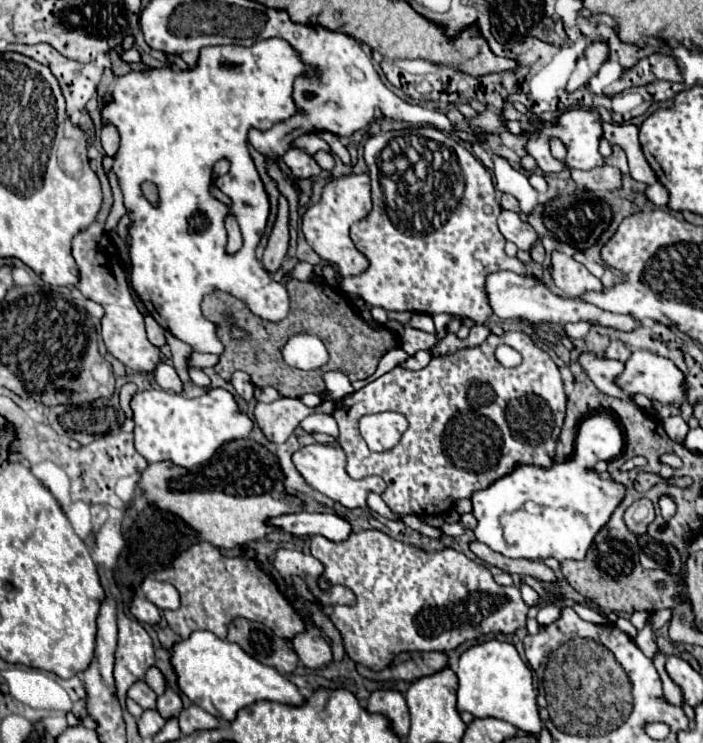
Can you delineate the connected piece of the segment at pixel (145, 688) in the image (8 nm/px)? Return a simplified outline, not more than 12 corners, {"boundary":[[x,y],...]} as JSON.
{"boundary":[[137,681],[129,697],[143,709],[155,709],[157,695],[145,683]]}

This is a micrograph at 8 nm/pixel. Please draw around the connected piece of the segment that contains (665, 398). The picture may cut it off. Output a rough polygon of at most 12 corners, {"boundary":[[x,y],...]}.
{"boundary":[[633,351],[617,383],[629,395],[681,407],[685,375],[673,361]]}

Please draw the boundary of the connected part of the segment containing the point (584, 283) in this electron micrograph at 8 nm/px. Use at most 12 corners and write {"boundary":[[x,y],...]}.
{"boundary":[[555,251],[553,281],[567,297],[603,291],[585,265]]}

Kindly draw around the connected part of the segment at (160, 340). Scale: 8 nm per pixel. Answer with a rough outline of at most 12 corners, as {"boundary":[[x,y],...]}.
{"boundary":[[151,315],[145,317],[149,325],[149,341],[155,347],[165,345],[165,329],[155,323]]}

